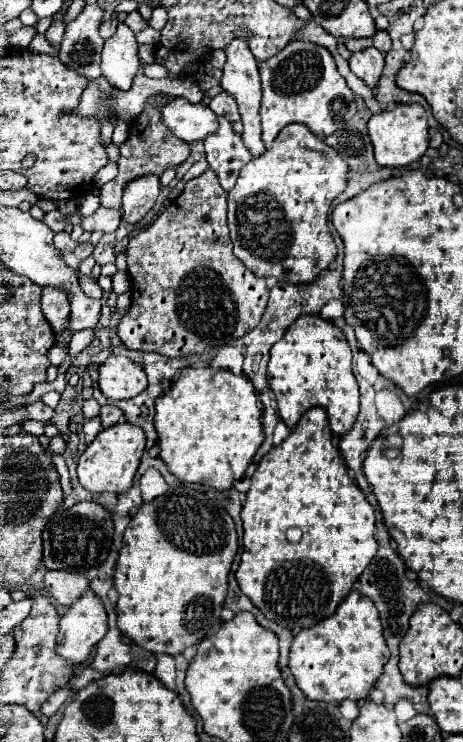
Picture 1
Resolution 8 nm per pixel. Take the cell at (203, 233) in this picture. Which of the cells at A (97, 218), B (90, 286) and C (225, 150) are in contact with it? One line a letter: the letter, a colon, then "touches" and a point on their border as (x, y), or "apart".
A: apart
B: apart
C: touches (218, 179)

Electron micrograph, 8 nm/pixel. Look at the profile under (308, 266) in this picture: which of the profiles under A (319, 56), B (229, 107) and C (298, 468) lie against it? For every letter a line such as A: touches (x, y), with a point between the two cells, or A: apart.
A: touches (292, 123)
B: apart
C: apart

